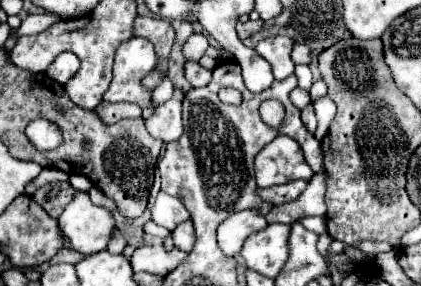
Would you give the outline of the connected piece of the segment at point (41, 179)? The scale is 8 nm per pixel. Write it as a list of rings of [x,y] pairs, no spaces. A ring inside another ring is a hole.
[[[44,167],[41,173],[30,182],[25,188],[27,195],[31,196],[41,186],[45,185],[45,182],[67,181],[69,182],[69,174],[60,171],[59,169],[52,169],[51,167]]]

